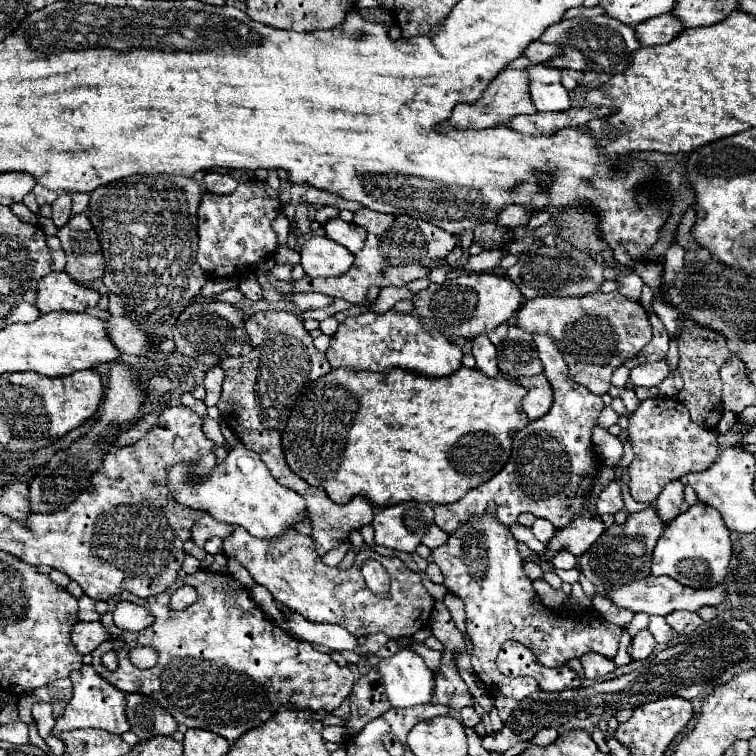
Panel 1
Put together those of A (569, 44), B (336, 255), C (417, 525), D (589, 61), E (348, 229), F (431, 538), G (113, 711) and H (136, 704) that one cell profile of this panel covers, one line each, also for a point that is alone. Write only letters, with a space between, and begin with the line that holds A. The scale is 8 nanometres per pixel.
A D
B
C
E
F
G
H

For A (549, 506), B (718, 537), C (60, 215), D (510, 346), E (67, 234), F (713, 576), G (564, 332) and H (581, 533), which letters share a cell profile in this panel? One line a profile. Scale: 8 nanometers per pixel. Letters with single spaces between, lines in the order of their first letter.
A
B F
C
D
E
G
H

